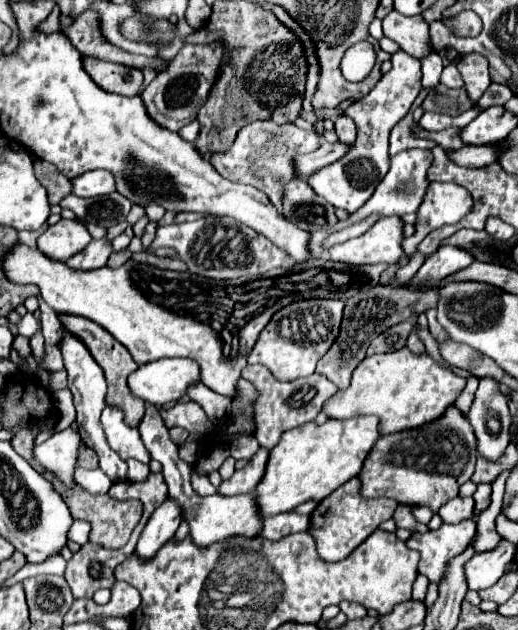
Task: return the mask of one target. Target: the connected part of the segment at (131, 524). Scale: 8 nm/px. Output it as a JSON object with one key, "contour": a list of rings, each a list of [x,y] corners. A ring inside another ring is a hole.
{"contour":[[[43,474],[49,482],[53,482],[53,486],[55,486],[55,490],[65,498],[65,502],[67,502],[67,506],[69,506],[69,510],[71,510],[71,514],[75,516],[75,518],[83,518],[83,520],[87,520],[89,524],[91,524],[91,536],[89,536],[89,542],[93,542],[93,544],[101,544],[101,546],[105,546],[105,548],[123,548],[125,544],[127,544],[127,540],[129,540],[129,536],[131,536],[131,532],[133,532],[133,528],[137,526],[137,522],[141,520],[141,502],[139,500],[113,500],[113,498],[109,498],[107,494],[103,494],[103,496],[93,496],[93,494],[87,494],[85,490],[81,490],[79,486],[75,486],[73,490],[67,490],[67,488],[63,488],[53,476],[47,476],[47,474]]]}

